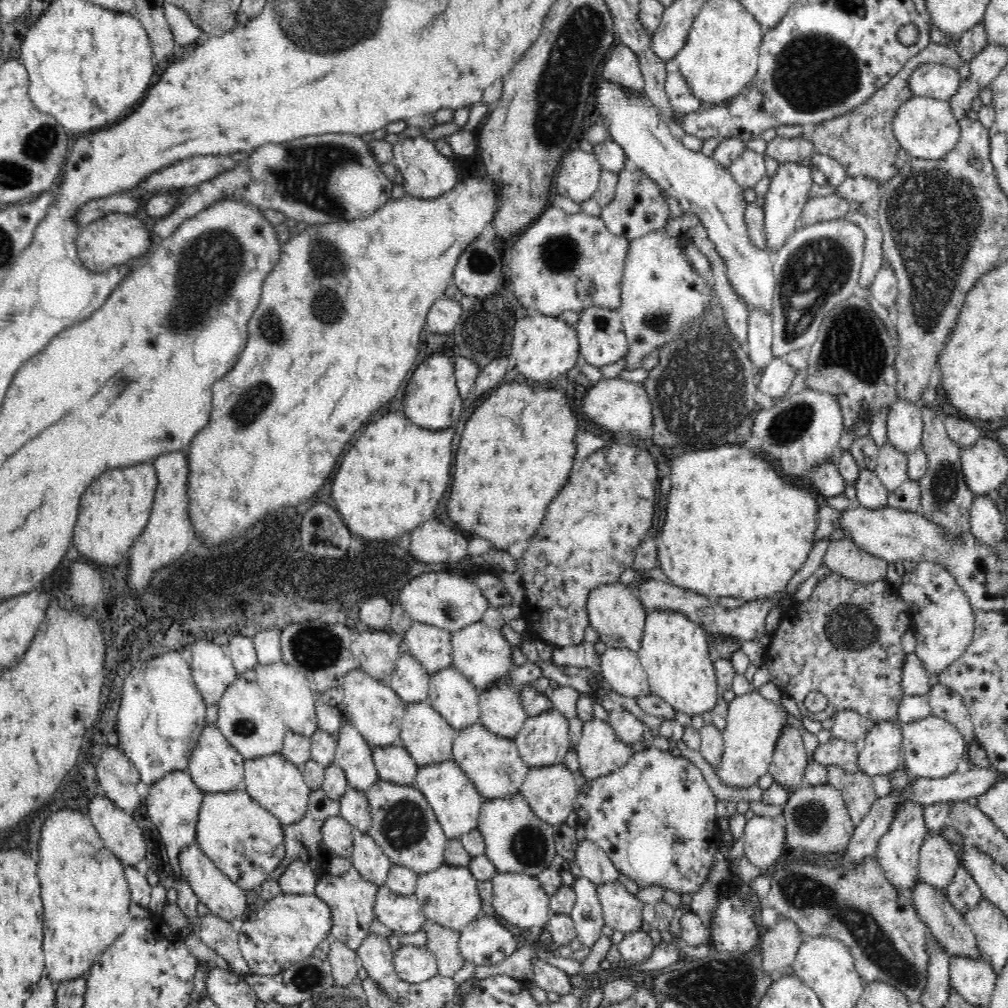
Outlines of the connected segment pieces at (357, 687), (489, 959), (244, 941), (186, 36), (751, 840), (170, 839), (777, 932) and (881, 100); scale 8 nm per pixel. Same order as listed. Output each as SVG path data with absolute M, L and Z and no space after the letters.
M356 668L344 675L342 686L346 712L344 716L366 739L371 748L399 743L401 719L406 711L406 704L387 681L372 678Z
M493 916L473 920L459 936L459 950L465 961L476 966L498 964L517 951L514 934Z
M281 893L268 900L264 908L249 916L239 931L239 948L246 959L249 973L274 976L288 970L295 962L314 955L314 950L330 939L332 917L330 907L315 894Z
M165 2L164 16L170 23L170 29L174 35L174 42L179 49L179 44L190 44L190 42L200 42L204 38L203 30L194 24L189 14L179 6Z
M757 816L747 821L743 836L745 857L763 872L780 858L786 848L786 823L782 816Z
M188 770L174 771L165 774L150 786L149 794L145 799L146 808L148 808L147 814L162 837L168 857L170 857L170 866L172 866L175 876L177 878L182 876L186 882L188 879L180 869L179 854L186 846L195 843L196 825L204 793L196 786Z
M788 917L762 932L762 969L776 976L783 974L786 967L794 962L804 938L798 925Z
M931 42L920 52L909 58L904 68L892 77L884 88L876 90L866 102L862 102L858 108L848 111L839 118L834 118L820 125L816 125L812 135L811 142L816 148L816 152L831 156L837 160L847 172L848 177L867 176L880 186L888 182L903 166L906 166L910 156L906 149L900 145L898 139L894 136L893 121L896 116L896 110L913 97L910 89L910 76L918 68L918 64L936 64L946 65L954 68L962 80L969 79L971 75L969 62L962 59L957 50Z

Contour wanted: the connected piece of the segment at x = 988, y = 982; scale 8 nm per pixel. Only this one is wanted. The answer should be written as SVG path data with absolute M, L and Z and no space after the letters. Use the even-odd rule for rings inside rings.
M950 958L950 988L966 1001L988 1007L997 983L996 971L984 958Z

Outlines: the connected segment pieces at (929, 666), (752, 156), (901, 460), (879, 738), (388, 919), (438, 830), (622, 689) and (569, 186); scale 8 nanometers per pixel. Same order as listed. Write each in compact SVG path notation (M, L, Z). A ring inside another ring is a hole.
M922 561L914 572L902 572L902 578L898 594L910 612L911 628L917 641L913 653L930 676L939 675L970 646L975 628L975 612L954 575L940 564Z
M745 145L744 152L730 164L729 169L743 190L755 188L765 174L764 154L756 153Z
M890 442L879 448L876 475L888 492L896 490L908 478L907 454L896 449Z
M880 721L867 732L865 746L858 752L858 770L872 777L890 775L902 765L902 723Z
M382 885L374 902L374 914L384 926L396 934L412 934L422 930L427 918L416 895L401 895Z
M378 779L368 790L363 791L367 796L371 812L371 828L368 835L382 848L386 857L393 865L401 865L410 868L417 875L428 874L443 866L444 852L447 839L442 825L437 820L434 810L429 806L426 798L415 784L398 785L394 782Z
M607 648L600 656L600 671L612 690L622 696L637 699L651 692L647 672L636 651Z
M569 150L560 159L556 187L559 198L568 197L581 204L598 190L601 166L594 153Z

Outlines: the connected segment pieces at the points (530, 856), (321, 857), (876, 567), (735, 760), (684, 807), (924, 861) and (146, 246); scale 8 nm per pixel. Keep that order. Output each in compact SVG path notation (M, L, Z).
M520 792L505 797L484 799L477 830L485 841L485 855L492 861L498 873L520 873L537 877L542 870L552 866L552 861L557 856L556 829L534 814Z
M316 789L311 791L309 796L308 811L304 814L304 818L300 822L290 824L283 828L284 841L285 841L285 857L283 862L272 872L270 878L279 880L281 875L285 872L285 868L296 860L305 862L305 864L314 870L317 878L327 874L327 864L330 858L333 856L323 847L323 837L321 834L322 826L326 823L328 818L332 816L340 815L341 803L336 800L332 800L326 796L324 789Z
M846 536L831 541L823 557L823 564L826 564L832 573L861 583L886 581L888 563L882 558L862 551Z
M758 691L736 696L729 702L723 730L724 750L716 772L722 784L732 788L750 788L758 784L758 778L768 773L773 759L776 741L786 721L786 713L774 702L764 699Z
M656 747L646 748L642 752L634 752L624 766L617 768L614 772L594 780L587 780L584 785L579 788L577 797L575 798L573 811L578 815L578 825L581 825L586 831L586 840L598 846L607 857L613 862L614 867L626 875L629 879L634 881L640 889L650 886L660 886L667 890L674 891L678 894L696 893L702 884L708 880L712 866L714 866L714 859L716 859L716 852L722 844L721 833L717 826L716 816L717 800L712 793L712 789L708 787L704 774L700 771L698 766L694 765L689 759L682 756L671 755L670 752L660 751Z
M930 832L919 853L919 878L936 889L946 889L960 866L959 856L952 852L950 844L940 835Z
M110 213L101 219L90 222L80 230L76 238L76 250L82 265L88 270L103 274L106 272L120 271L127 262L140 258L152 248L150 231L142 219L131 214Z

